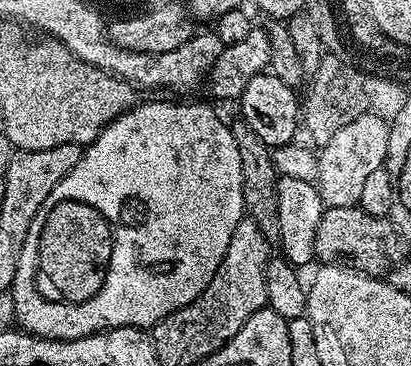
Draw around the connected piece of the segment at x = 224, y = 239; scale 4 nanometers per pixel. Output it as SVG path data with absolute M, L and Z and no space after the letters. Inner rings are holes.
M142 103L116 117L92 143L82 148L77 165L73 165L73 169L55 186L53 193L45 197L41 205L41 210L47 211L47 207L55 207L55 199L63 202L63 195L75 195L75 203L79 199L87 199L87 209L94 212L98 207L103 207L103 211L107 211L107 215L111 215L111 219L119 223L119 247L109 248L109 254L113 256L115 263L107 263L107 276L104 277L103 284L98 284L95 289L99 299L88 294L80 303L68 301L64 307L59 307L59 311L51 311L51 307L47 307L47 311L39 311L39 307L35 307L35 311L16 311L18 326L29 335L41 339L80 339L99 331L109 331L113 327L154 327L156 323L169 317L169 313L189 305L189 301L193 301L193 297L197 297L197 293L201 293L201 289L205 289L205 285L213 281L213 273L217 273L217 265L221 265L229 249L229 237L233 237L233 229L237 229L237 225L245 218L241 197L241 156L237 153L237 141L233 141L230 126L226 122L223 124L222 117L203 103Z

